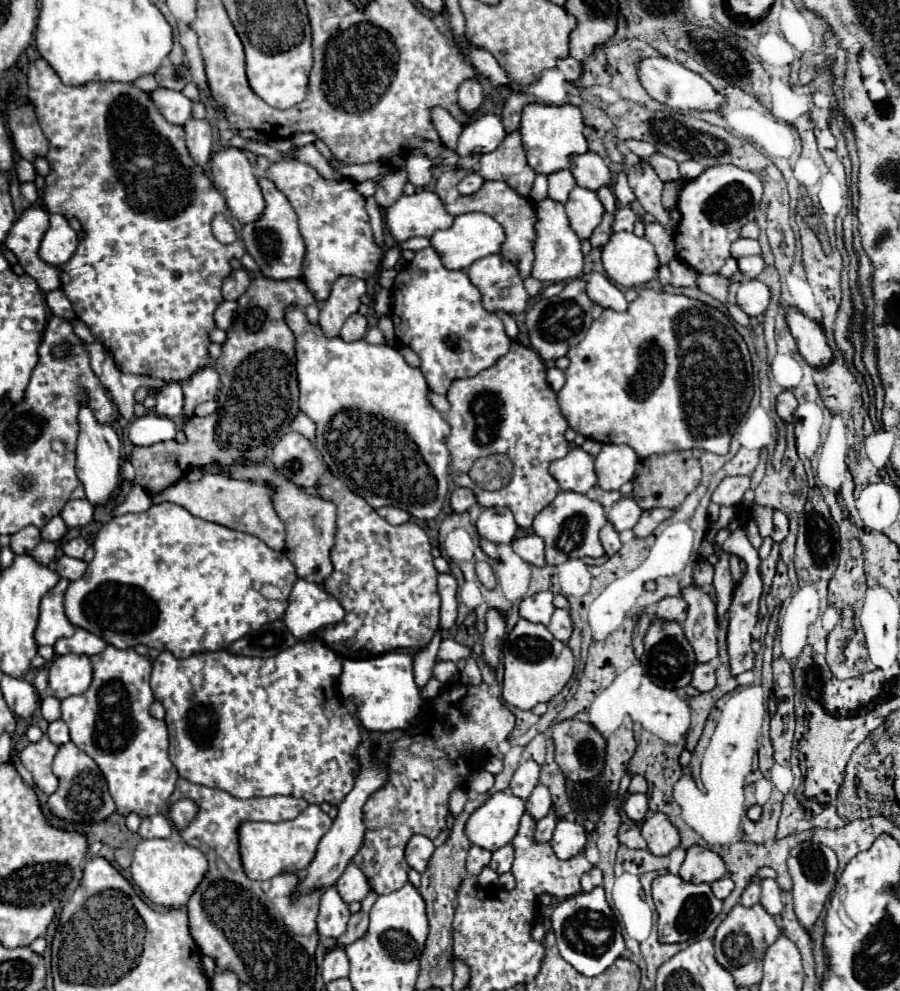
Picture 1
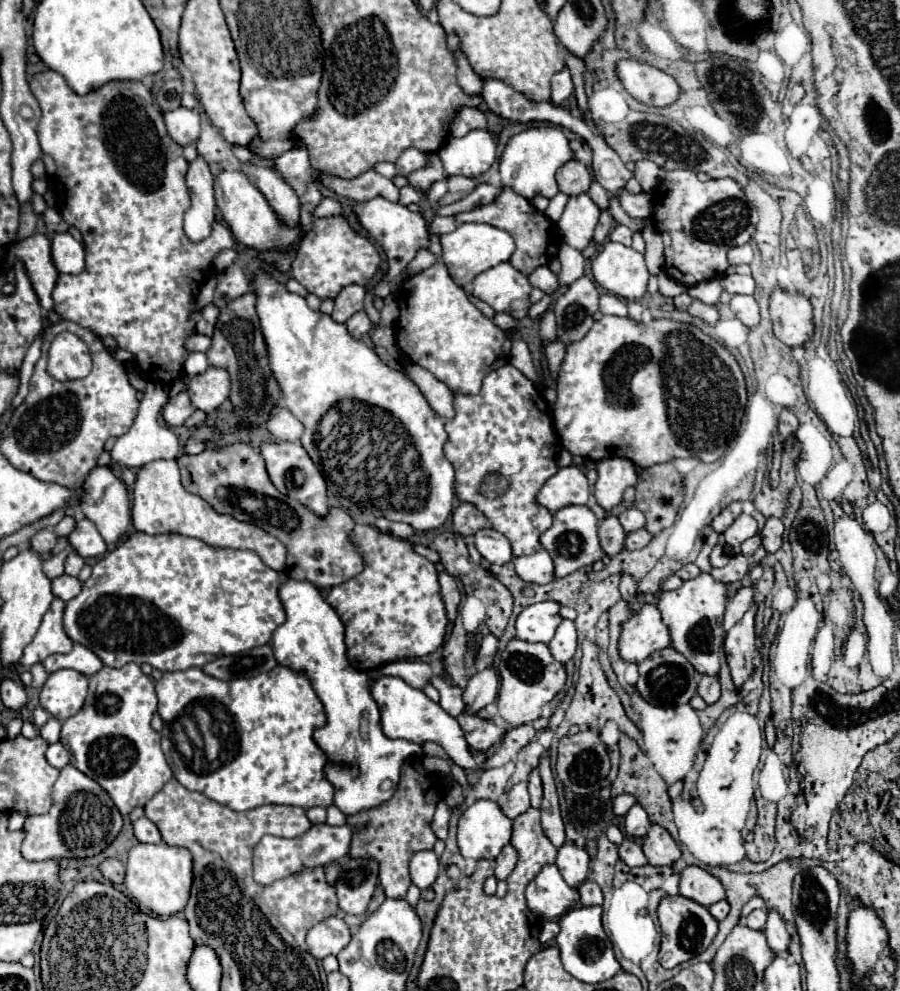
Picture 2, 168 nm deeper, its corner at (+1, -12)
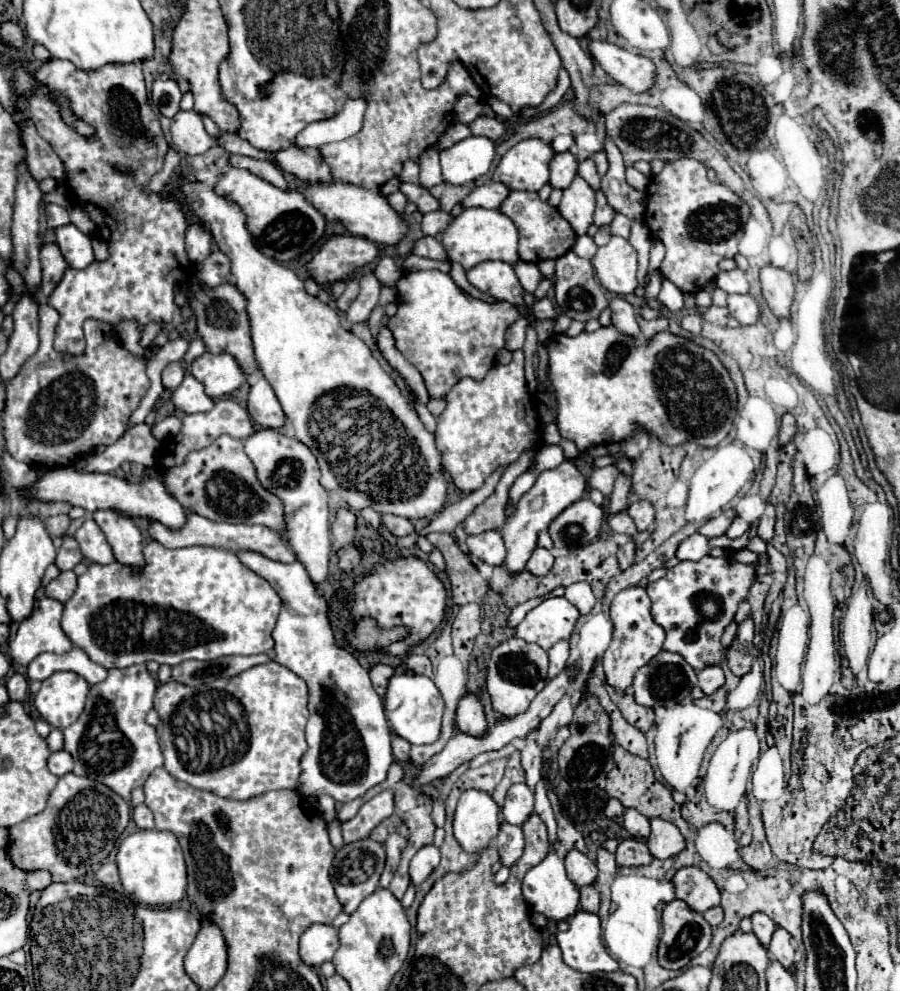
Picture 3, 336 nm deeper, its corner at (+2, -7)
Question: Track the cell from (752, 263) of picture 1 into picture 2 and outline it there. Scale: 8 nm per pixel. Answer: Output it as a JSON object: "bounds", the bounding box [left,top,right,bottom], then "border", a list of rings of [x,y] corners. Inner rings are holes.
{"bounds":[722,273,756,295],"border":[[[734,273],[734,275],[724,275],[722,281],[724,281],[726,291],[732,293],[732,295],[736,295],[736,293],[754,293],[754,289],[756,289],[756,283],[754,283],[752,275]]]}

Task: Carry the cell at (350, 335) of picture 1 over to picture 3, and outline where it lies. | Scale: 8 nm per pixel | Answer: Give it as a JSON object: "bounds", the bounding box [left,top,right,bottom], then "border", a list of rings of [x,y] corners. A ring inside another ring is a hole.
{"bounds":[347,272,381,324],"border":[[[373,272],[365,274],[361,278],[361,292],[359,296],[351,302],[349,310],[347,310],[347,320],[351,324],[357,324],[357,322],[365,322],[371,314],[371,310],[379,304],[379,290],[381,290],[381,282],[375,278]]]}

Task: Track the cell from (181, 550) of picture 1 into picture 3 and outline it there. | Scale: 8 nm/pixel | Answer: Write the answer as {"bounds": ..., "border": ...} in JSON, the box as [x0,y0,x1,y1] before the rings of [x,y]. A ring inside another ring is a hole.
{"bounds":[61,542,281,670],"border":[[[149,542],[143,548],[145,554],[145,568],[135,574],[133,568],[123,566],[119,562],[107,564],[107,566],[99,566],[99,564],[91,564],[87,568],[85,574],[81,574],[77,578],[77,590],[75,594],[65,602],[65,610],[63,610],[63,620],[61,620],[61,628],[63,632],[69,636],[69,640],[73,642],[73,646],[81,648],[95,664],[111,670],[111,668],[127,668],[133,664],[141,664],[141,662],[149,662],[155,660],[159,664],[169,664],[175,666],[179,662],[185,660],[217,660],[221,656],[253,656],[253,654],[267,654],[273,650],[275,642],[273,642],[273,628],[277,624],[277,616],[281,610],[281,598],[279,594],[271,588],[271,584],[263,578],[259,578],[255,572],[247,570],[239,558],[235,558],[233,552],[229,550],[221,550],[221,548],[211,548],[211,546],[189,546],[189,548],[177,548],[177,550],[169,550],[165,546],[161,546],[159,542]]]}

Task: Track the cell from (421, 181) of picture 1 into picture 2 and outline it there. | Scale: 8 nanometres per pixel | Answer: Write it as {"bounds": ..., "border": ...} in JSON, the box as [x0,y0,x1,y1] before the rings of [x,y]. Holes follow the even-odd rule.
{"bounds":[398,185,422,205],"border":[[[406,185],[406,187],[400,189],[400,201],[398,201],[398,203],[402,203],[402,205],[410,205],[410,203],[418,203],[420,199],[422,199],[422,195],[420,195],[414,187]]]}

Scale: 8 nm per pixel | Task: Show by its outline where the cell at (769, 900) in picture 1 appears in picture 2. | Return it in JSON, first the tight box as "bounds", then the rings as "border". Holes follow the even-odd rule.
{"bounds":[764,909,790,953],"border":[[[768,909],[768,921],[764,927],[764,935],[766,935],[768,945],[774,953],[782,953],[788,949],[788,943],[790,943],[788,927],[786,927],[784,919],[780,917],[780,913],[774,909]]]}

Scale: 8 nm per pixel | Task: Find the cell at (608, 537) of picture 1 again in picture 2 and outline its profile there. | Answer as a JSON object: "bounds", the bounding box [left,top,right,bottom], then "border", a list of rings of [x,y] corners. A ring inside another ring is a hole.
{"bounds":[600,515,626,557],"border":[[[610,515],[602,521],[600,525],[600,545],[606,551],[608,557],[618,555],[624,549],[624,541],[626,541],[626,533],[620,527],[620,521],[616,515]]]}

